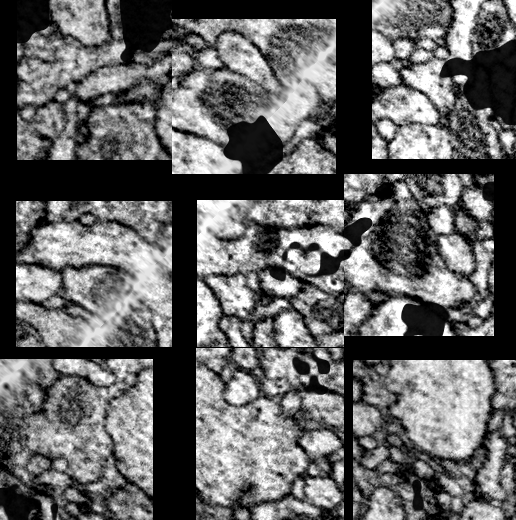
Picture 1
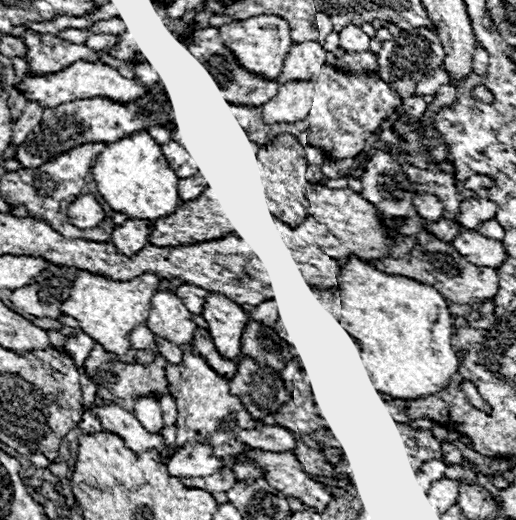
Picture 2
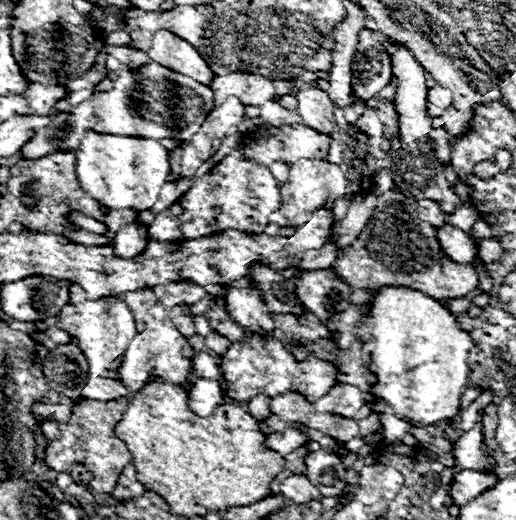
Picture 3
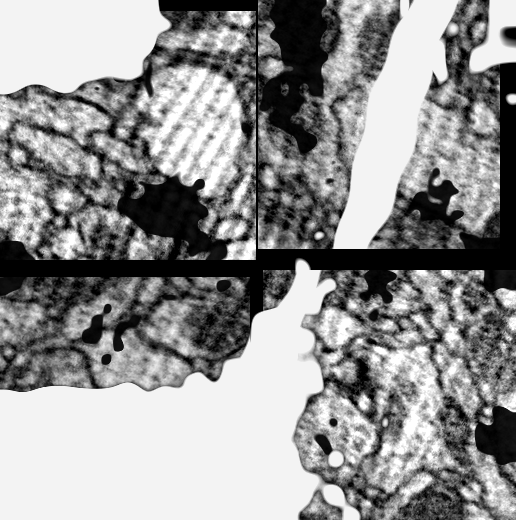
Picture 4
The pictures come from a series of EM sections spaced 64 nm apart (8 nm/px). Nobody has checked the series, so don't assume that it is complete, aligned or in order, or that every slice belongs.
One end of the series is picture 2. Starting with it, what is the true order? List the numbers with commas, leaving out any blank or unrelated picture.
2, 3, 1, 4

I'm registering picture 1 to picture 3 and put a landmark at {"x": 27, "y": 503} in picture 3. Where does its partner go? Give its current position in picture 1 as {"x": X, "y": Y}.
{"x": 7, "y": 480}

